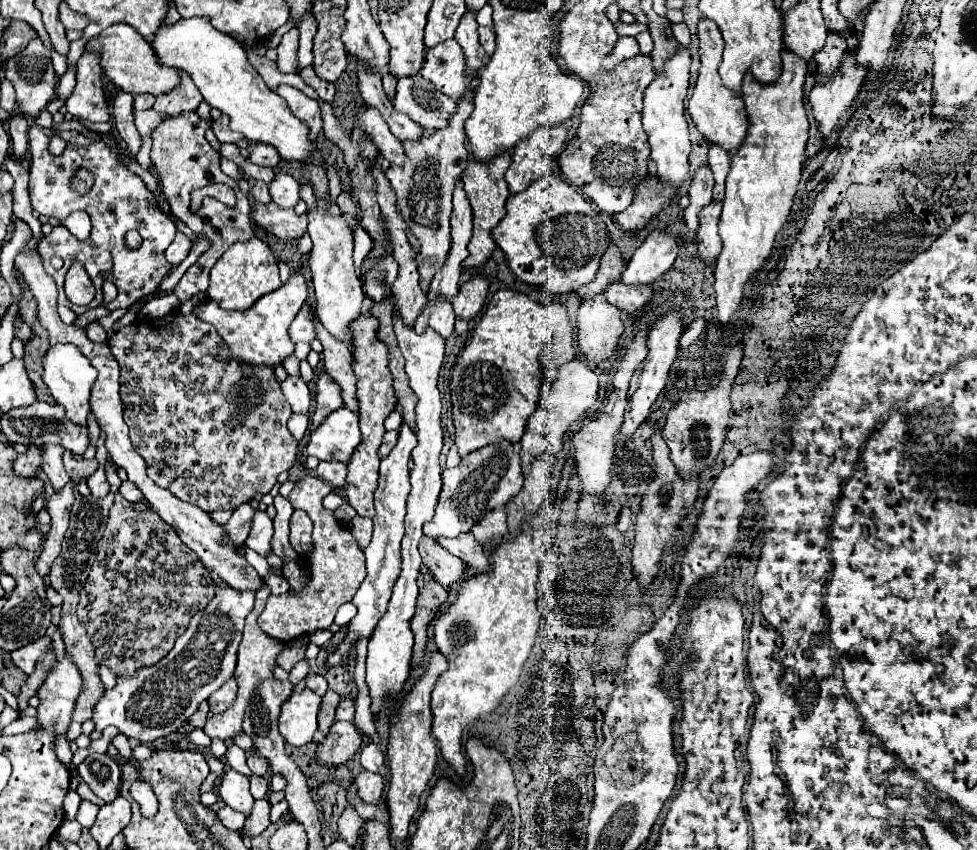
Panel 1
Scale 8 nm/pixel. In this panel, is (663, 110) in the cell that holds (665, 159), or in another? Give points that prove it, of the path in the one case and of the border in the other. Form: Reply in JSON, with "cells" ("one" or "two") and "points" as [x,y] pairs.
{"cells":"one","points":[[666,151]]}

